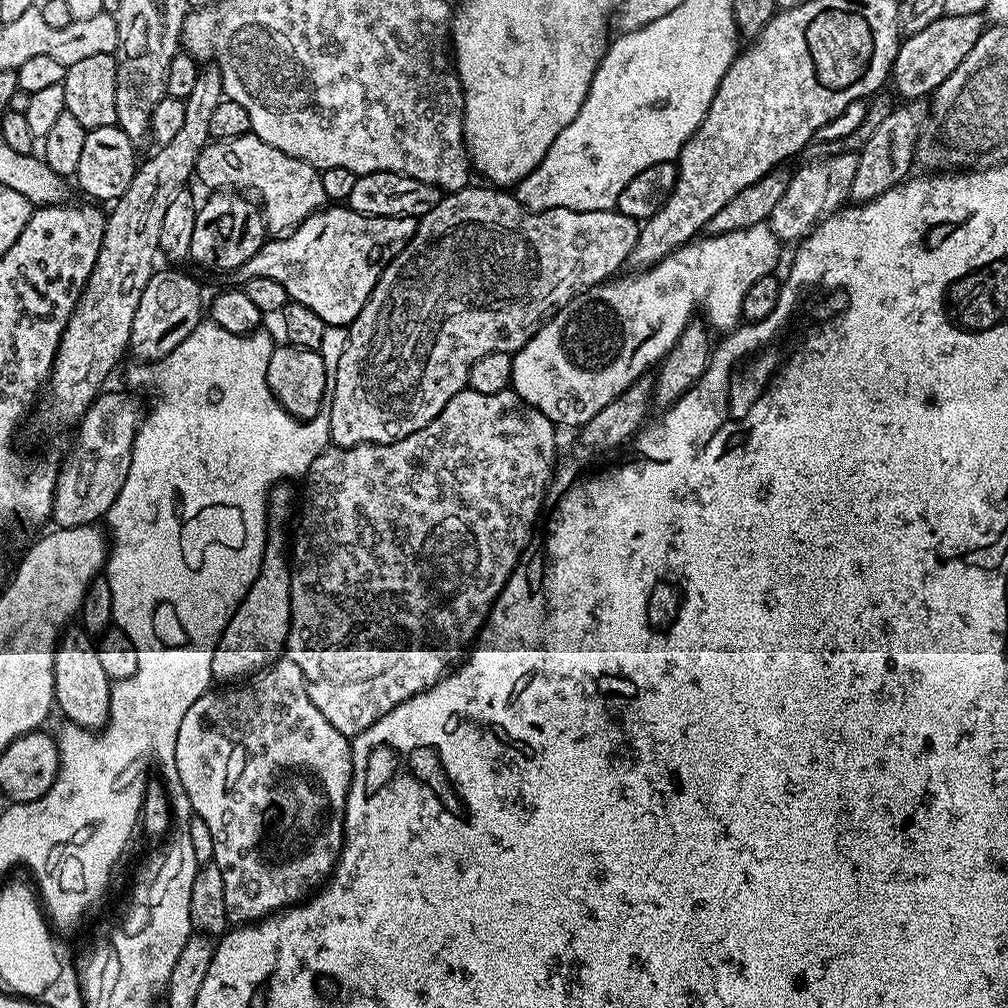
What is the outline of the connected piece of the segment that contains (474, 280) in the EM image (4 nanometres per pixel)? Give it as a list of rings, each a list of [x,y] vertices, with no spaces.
[[[469,186],[457,192],[441,195],[438,206],[434,206],[434,210],[430,210],[425,216],[419,217],[416,233],[412,235],[408,245],[388,263],[356,321],[347,325],[348,341],[342,350],[342,358],[338,358],[338,366],[334,370],[334,383],[330,388],[328,435],[335,447],[389,444],[414,434],[414,430],[422,430],[422,426],[429,424],[444,409],[446,402],[454,398],[454,394],[465,391],[468,375],[478,358],[486,358],[486,354],[495,352],[514,354],[519,348],[526,346],[528,339],[539,330],[541,324],[566,301],[574,298],[579,292],[594,287],[595,284],[603,284],[605,280],[615,277],[627,265],[630,250],[634,250],[634,242],[638,242],[641,221],[621,212],[579,212],[569,208],[530,212],[511,191],[501,190],[496,186],[483,187]]]

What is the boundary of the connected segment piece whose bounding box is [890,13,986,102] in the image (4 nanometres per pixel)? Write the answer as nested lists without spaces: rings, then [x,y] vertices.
[[[981,13],[957,17],[943,15],[930,22],[926,30],[918,30],[918,34],[913,36],[905,35],[890,73],[890,84],[896,87],[897,94],[901,96],[899,99],[911,102],[931,97],[936,88],[942,86],[942,82],[946,82],[954,70],[958,70],[962,58],[974,50],[974,42],[978,42],[985,27],[986,20]]]

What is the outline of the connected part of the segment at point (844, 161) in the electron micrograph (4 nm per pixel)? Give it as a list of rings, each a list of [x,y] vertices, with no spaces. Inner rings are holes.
[[[837,150],[833,156],[825,155],[821,159],[813,164],[804,164],[797,172],[795,170],[791,173],[786,192],[766,221],[777,240],[803,240],[824,217],[831,216],[851,197],[854,174],[858,171],[857,153],[852,150]]]

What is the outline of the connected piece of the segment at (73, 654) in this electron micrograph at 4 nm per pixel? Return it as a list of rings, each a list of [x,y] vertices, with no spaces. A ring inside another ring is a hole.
[[[69,627],[61,635],[56,646],[56,653],[54,654],[55,707],[58,709],[58,712],[65,716],[63,719],[67,723],[77,724],[79,728],[100,730],[103,729],[110,719],[110,694],[112,693],[113,681],[108,679],[106,670],[102,670],[102,662],[96,653],[97,645],[94,643],[93,637],[89,636],[83,627],[75,627]]]

